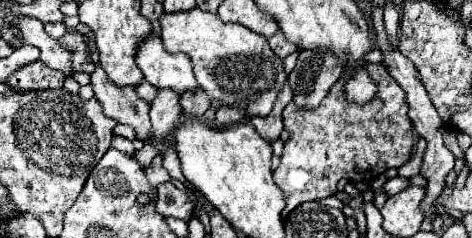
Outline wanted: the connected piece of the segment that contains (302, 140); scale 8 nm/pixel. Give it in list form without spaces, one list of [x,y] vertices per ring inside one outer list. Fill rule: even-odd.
[[[366,64],[364,68],[378,84],[376,94],[368,104],[356,106],[346,100],[344,84],[352,76],[346,72],[322,100],[318,110],[298,108],[294,102],[284,108],[284,128],[292,138],[284,144],[282,162],[274,170],[274,182],[284,192],[286,202],[282,220],[286,220],[286,216],[302,202],[336,194],[336,186],[344,178],[350,182],[370,182],[390,168],[400,168],[412,158],[414,134],[404,90],[394,82],[394,78],[390,78],[382,64]]]

